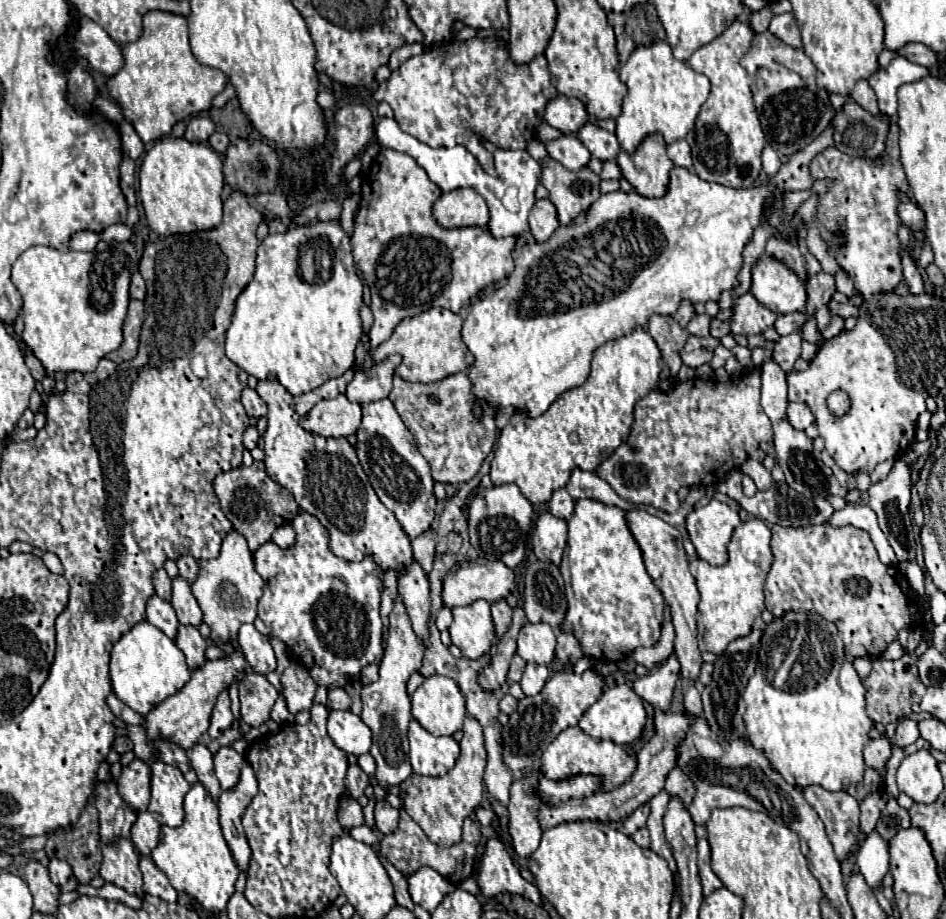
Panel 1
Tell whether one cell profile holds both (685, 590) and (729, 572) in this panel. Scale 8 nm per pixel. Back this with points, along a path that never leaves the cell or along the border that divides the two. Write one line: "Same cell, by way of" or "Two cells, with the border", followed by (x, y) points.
Two cells, with the border (691, 561), (689, 568), (693, 578), (695, 578), (700, 594), (696, 623), (698, 624), (698, 647), (702, 653)

